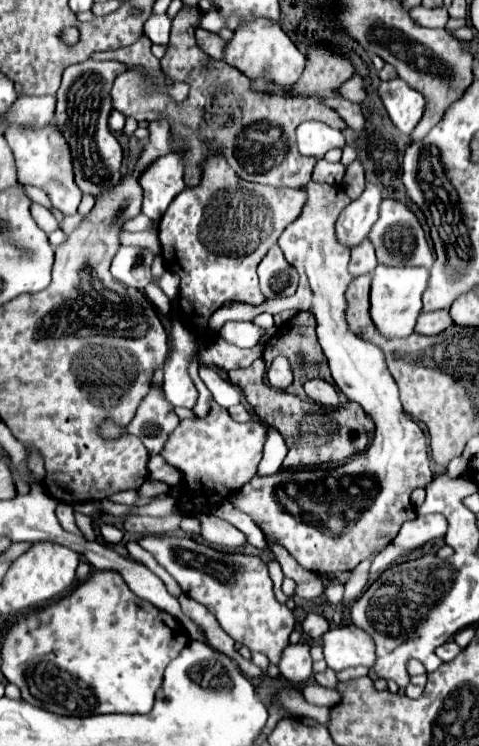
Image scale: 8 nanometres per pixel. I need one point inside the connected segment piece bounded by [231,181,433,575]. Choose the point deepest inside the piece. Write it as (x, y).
(378, 482)

